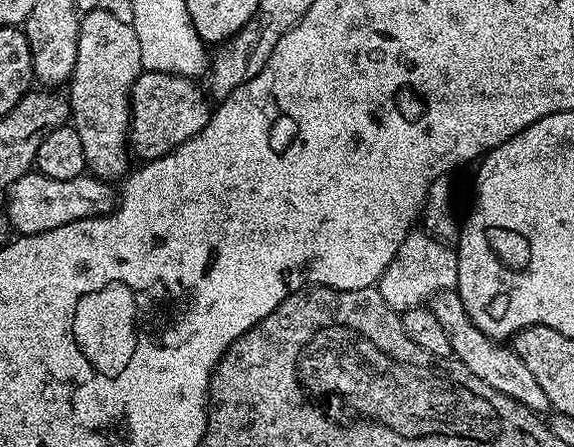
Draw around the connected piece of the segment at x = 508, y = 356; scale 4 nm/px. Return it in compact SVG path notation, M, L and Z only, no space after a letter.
M459 291L437 292L432 295L430 306L434 317L438 317L438 322L442 324L442 329L446 329L446 337L450 337L452 355L459 359L462 365L466 365L466 369L470 369L470 373L474 373L474 377L486 381L486 385L498 389L498 393L506 393L506 397L526 405L539 415L545 414L549 410L550 404L546 393L540 391L538 381L534 381L534 373L530 373L530 369L526 369L522 357L518 357L518 353L513 351L511 346L479 331L474 325L470 313L466 313L466 305L462 305Z

